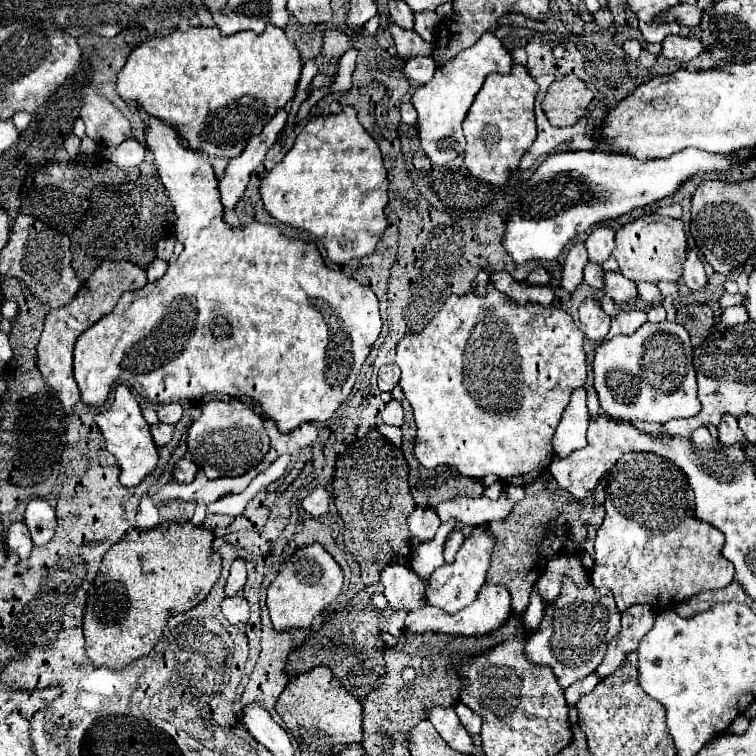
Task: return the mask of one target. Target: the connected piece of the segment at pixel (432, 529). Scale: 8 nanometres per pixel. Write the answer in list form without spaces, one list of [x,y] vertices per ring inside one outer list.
[[[416,508],[408,516],[408,528],[410,528],[412,536],[416,536],[420,540],[432,540],[438,526],[440,526],[440,520],[438,520],[436,512],[432,512],[430,508]]]

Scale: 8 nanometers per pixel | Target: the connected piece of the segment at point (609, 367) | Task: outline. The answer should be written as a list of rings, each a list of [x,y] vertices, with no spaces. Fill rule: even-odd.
[[[646,322],[632,336],[614,336],[602,342],[592,368],[600,406],[612,418],[666,424],[674,418],[692,418],[702,408],[696,396],[690,336],[678,322]]]

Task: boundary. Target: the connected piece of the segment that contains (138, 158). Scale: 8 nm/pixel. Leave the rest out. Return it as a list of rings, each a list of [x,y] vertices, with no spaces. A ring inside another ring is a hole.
[[[130,138],[130,140],[126,140],[124,144],[120,144],[116,148],[102,148],[100,154],[106,156],[110,162],[114,162],[120,168],[132,168],[132,166],[142,164],[146,148],[138,140]]]

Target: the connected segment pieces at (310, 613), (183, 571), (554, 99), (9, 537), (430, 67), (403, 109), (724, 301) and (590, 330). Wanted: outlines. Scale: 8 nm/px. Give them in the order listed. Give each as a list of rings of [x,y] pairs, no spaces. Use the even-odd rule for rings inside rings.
[[[320,546],[298,548],[292,558],[284,564],[280,574],[270,582],[266,592],[266,608],[274,628],[308,628],[312,620],[322,614],[328,604],[340,594],[342,570],[336,560]]]
[[[162,522],[150,530],[130,530],[102,558],[84,610],[86,652],[94,666],[118,670],[150,654],[168,616],[198,606],[220,578],[222,558],[212,548],[214,534],[190,522]]]
[[[570,74],[550,84],[542,110],[552,126],[574,126],[586,114],[592,98],[592,90],[578,76]]]
[[[14,522],[6,532],[6,546],[10,552],[16,552],[20,558],[28,558],[32,550],[30,532],[24,522]]]
[[[414,56],[402,68],[404,68],[404,74],[410,80],[414,80],[418,84],[426,84],[434,76],[434,72],[436,72],[438,66],[436,66],[436,62],[434,62],[432,56]]]
[[[404,102],[404,104],[400,106],[400,116],[402,116],[402,122],[404,122],[404,124],[416,126],[416,112],[414,112],[412,102]]]
[[[724,293],[724,295],[721,296],[719,299],[719,305],[722,310],[734,306],[734,305],[740,305],[744,300],[746,299],[746,296],[744,294],[735,294],[731,295],[728,293]]]
[[[586,298],[580,304],[578,312],[580,312],[580,330],[586,334],[586,338],[602,342],[610,330],[610,316],[600,308],[600,302]]]

